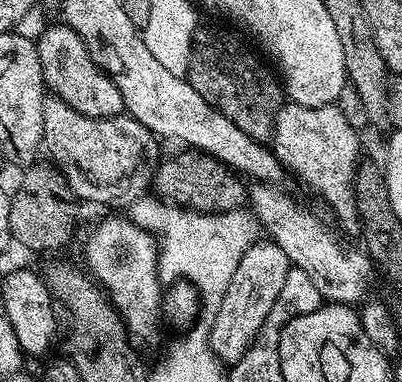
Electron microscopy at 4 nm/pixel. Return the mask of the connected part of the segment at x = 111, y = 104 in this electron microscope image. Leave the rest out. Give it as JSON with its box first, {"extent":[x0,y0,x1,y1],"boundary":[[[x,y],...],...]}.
{"extent":[35,22,125,120],"boundary":[[[58,22],[43,29],[41,37],[36,37],[35,43],[45,86],[51,90],[52,95],[67,102],[67,106],[79,110],[79,114],[91,118],[110,120],[112,116],[120,116],[125,112],[119,86],[115,86],[113,79],[94,62],[83,38],[75,34],[75,30],[71,30],[68,24]]]}

